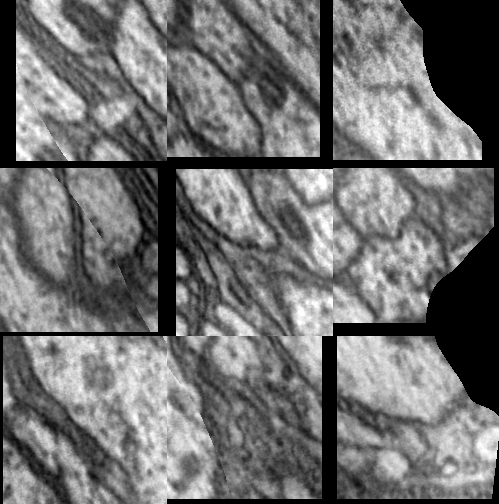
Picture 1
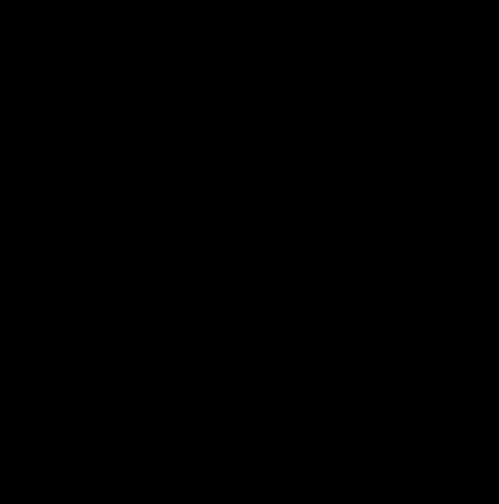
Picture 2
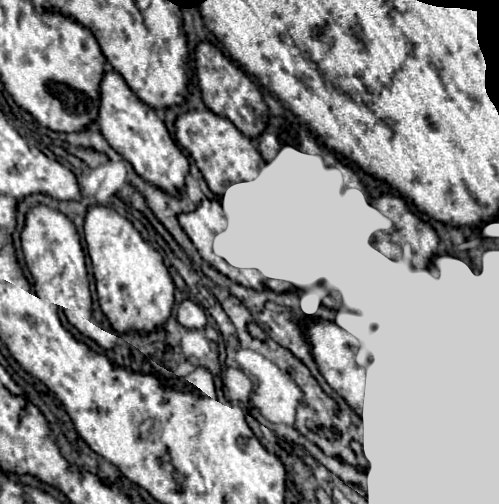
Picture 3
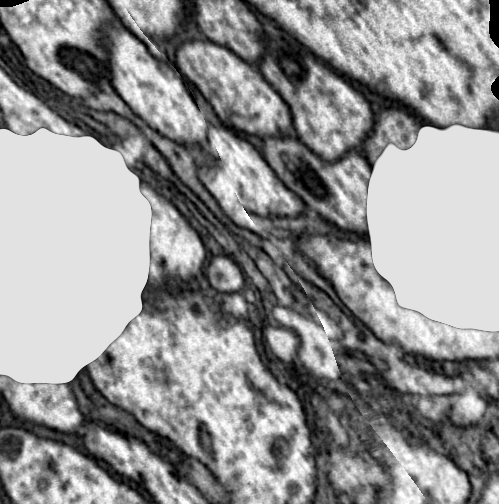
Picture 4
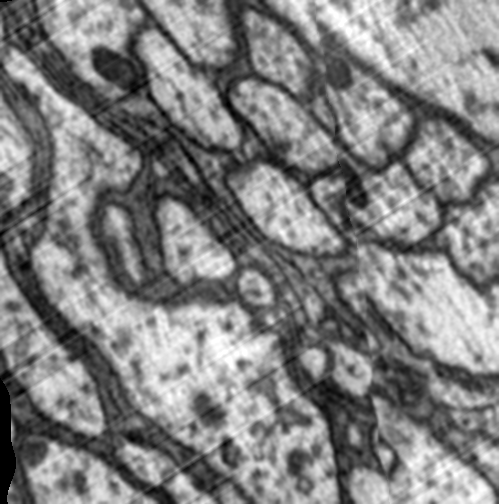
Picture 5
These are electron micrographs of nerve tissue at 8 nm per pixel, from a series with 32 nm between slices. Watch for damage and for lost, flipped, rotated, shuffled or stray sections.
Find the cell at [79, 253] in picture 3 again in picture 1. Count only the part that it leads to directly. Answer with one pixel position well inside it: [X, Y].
[43, 200]

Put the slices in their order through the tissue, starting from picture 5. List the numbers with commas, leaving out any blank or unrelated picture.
5, 4, 1, 3

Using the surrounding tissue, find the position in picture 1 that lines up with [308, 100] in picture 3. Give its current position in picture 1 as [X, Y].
[296, 54]

